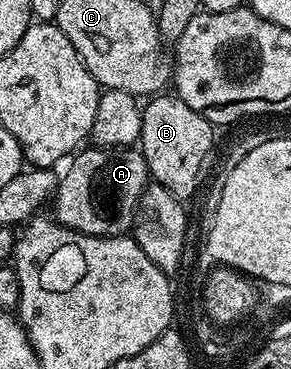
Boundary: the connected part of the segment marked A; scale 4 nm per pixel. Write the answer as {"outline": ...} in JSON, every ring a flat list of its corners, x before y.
{"outline":[[93,145,91,149,81,149,67,163,68,171,59,179,54,195,54,218,59,225,79,234,119,238,127,235,135,223,136,205,150,184,148,165,139,149,132,146]]}

